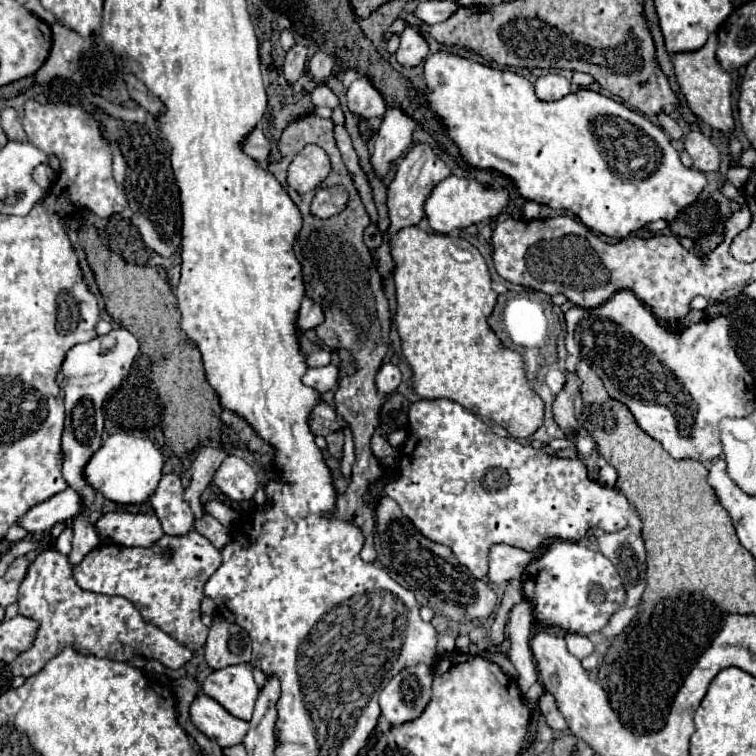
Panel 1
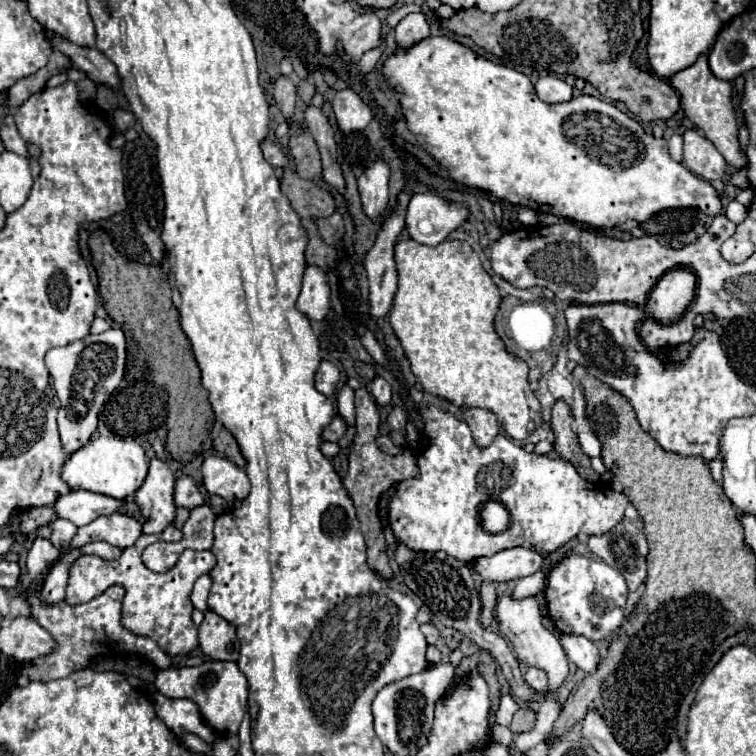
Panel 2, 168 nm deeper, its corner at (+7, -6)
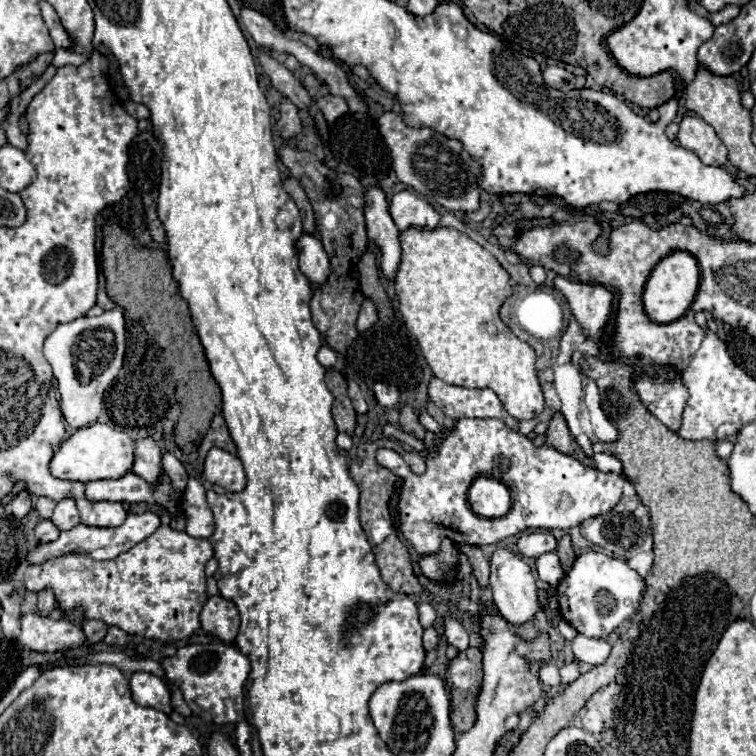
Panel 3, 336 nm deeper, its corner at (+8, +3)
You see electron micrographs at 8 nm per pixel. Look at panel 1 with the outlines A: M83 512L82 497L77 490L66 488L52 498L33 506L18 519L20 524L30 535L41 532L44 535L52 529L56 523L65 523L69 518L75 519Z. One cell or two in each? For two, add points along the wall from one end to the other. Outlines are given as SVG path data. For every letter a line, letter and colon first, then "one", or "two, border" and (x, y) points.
A: one

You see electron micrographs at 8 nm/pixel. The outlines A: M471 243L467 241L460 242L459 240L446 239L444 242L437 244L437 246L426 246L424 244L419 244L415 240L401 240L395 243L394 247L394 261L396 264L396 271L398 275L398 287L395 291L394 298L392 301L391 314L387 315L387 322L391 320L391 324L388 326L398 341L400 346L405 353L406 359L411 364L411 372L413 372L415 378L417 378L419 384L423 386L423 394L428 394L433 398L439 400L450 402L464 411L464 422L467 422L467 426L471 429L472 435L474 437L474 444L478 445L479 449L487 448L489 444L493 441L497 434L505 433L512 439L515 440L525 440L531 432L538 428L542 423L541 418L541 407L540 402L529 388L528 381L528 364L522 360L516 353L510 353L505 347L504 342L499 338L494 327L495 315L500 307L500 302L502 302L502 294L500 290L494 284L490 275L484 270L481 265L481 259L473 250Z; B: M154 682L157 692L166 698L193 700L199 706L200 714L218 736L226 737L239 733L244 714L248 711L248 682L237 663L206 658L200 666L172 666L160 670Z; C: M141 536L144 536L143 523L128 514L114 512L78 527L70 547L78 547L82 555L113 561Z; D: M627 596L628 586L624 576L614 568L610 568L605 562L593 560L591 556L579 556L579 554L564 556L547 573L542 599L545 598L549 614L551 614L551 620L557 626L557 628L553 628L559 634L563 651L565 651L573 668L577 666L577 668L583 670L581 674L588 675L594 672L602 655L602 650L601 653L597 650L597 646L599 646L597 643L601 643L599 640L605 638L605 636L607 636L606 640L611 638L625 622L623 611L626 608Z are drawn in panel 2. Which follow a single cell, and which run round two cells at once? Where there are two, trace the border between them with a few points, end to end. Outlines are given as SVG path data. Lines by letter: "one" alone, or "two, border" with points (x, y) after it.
A: two, border (463, 410), (467, 407), (480, 407), (490, 411), (503, 431)
B: one
C: two, border (80, 549), (89, 541), (101, 540), (122, 550)
D: two, border (559, 634), (582, 634), (597, 642)

